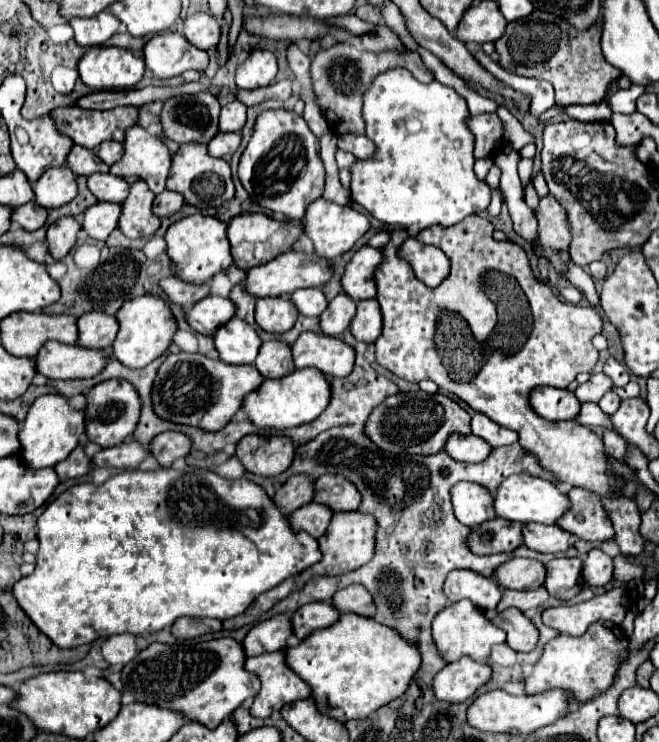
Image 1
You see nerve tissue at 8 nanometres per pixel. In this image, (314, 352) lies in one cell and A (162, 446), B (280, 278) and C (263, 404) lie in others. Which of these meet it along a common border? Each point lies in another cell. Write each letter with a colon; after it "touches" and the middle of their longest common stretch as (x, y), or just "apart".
A: apart
B: apart
C: touches (315, 369)

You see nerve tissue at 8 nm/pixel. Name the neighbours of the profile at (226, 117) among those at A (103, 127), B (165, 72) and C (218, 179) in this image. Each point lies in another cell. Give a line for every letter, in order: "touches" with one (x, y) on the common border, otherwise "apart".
A: apart
B: apart
C: apart

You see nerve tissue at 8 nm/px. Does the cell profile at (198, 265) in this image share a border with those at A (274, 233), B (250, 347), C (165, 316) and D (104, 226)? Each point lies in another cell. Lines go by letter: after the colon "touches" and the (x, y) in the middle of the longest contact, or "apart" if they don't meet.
A: touches (229, 243)
B: apart
C: apart
D: apart

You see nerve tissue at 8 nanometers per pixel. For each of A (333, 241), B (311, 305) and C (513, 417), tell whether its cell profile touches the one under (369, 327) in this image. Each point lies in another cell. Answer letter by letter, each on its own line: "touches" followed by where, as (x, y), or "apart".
A: apart
B: apart
C: touches (382, 320)

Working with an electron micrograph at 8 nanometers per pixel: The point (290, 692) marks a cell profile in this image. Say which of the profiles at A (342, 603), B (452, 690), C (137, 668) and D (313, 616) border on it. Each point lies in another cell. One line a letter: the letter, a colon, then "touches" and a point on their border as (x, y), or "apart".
A: apart
B: apart
C: touches (256, 676)
D: apart

